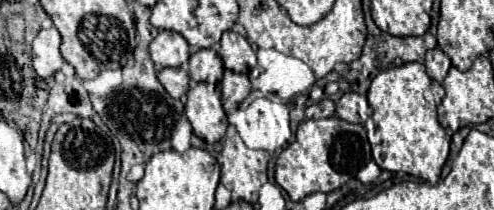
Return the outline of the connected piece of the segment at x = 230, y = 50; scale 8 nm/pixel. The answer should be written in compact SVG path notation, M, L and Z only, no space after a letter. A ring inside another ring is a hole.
M231 30L229 32L223 32L219 56L221 56L225 68L229 68L233 72L247 74L249 70L253 70L257 66L255 50L247 42L247 38L243 38L241 34L231 32Z

